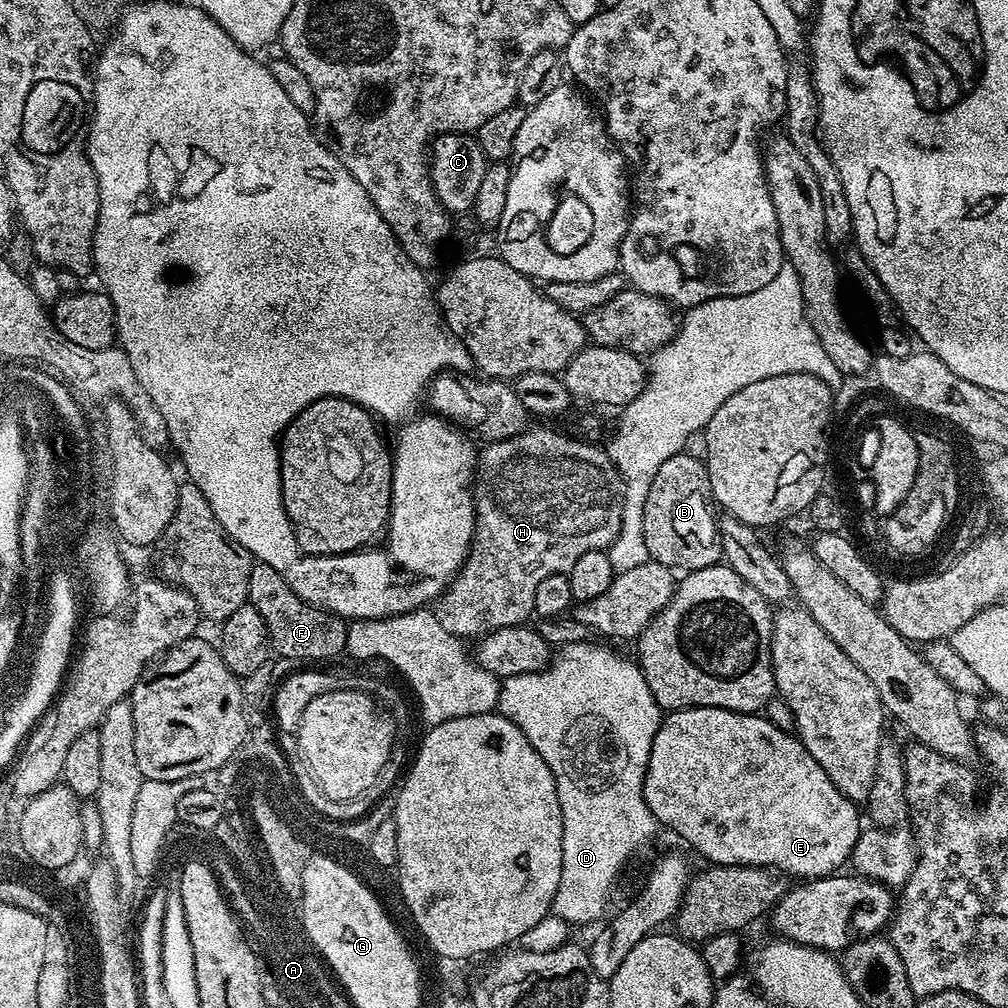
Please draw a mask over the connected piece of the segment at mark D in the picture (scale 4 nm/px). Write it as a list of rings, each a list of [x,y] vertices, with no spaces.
[[[587,641],[563,645],[544,670],[507,677],[501,685],[500,700],[497,704],[499,713],[510,722],[514,722],[514,726],[518,726],[522,734],[526,734],[526,738],[530,738],[530,746],[534,746],[534,750],[542,754],[546,766],[550,766],[556,779],[558,802],[562,806],[562,882],[558,882],[558,894],[554,894],[551,915],[562,918],[570,926],[592,924],[595,920],[605,919],[604,911],[608,908],[608,899],[612,896],[612,887],[615,886],[620,871],[627,866],[628,859],[655,834],[656,828],[658,829],[658,822],[650,806],[646,806],[644,801],[644,775],[648,769],[654,734],[658,734],[660,729],[662,709],[654,694],[650,694],[650,686],[646,686],[646,678],[633,661],[631,663],[614,651],[594,643]]]

